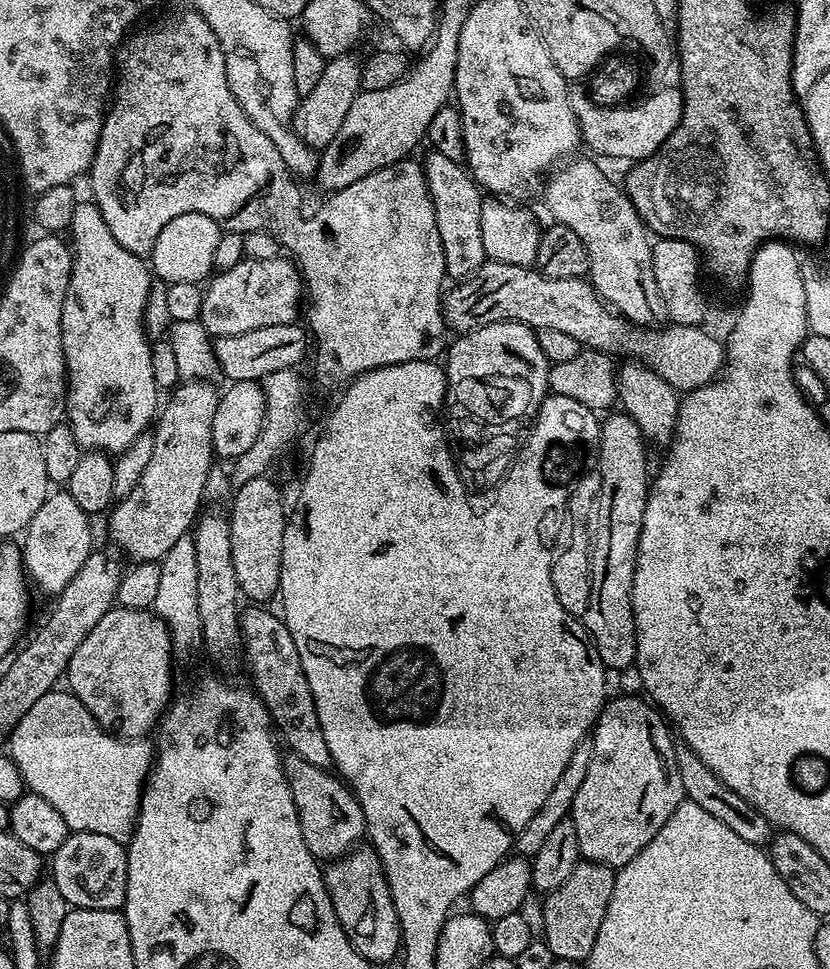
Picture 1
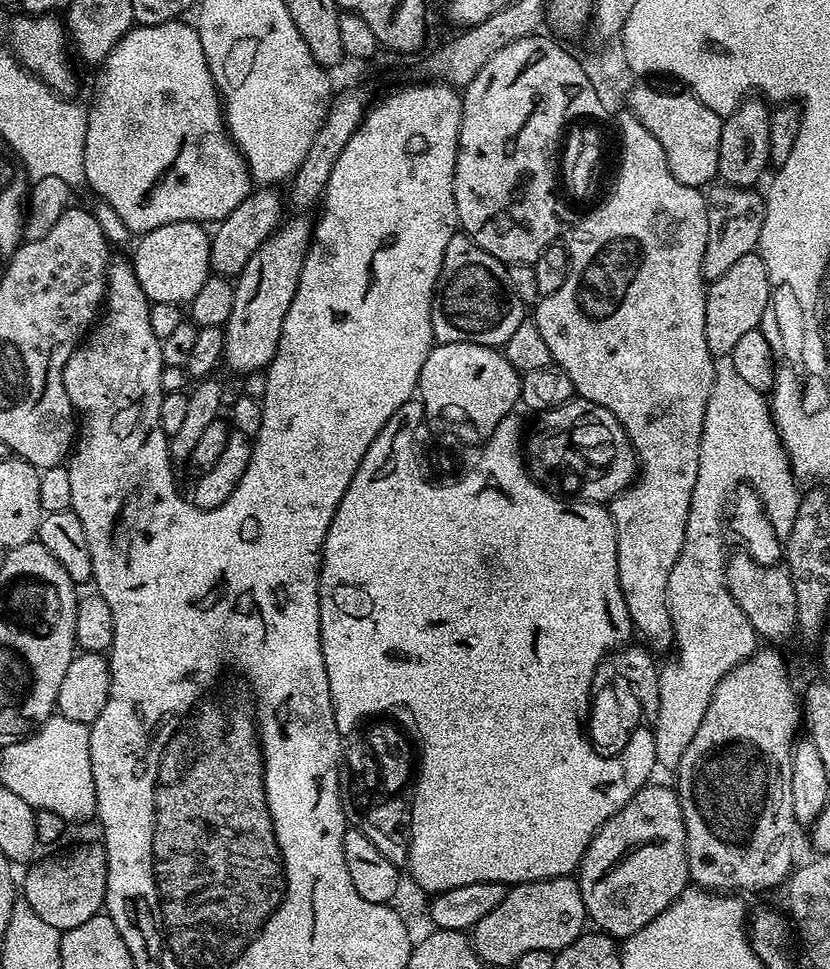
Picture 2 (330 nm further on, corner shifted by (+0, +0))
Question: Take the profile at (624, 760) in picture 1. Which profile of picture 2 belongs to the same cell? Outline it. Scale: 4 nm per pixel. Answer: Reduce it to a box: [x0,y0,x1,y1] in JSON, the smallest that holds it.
[578,783,690,938]

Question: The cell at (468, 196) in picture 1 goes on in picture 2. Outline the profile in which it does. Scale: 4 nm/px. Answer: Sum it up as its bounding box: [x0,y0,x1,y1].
[432,234,526,348]

